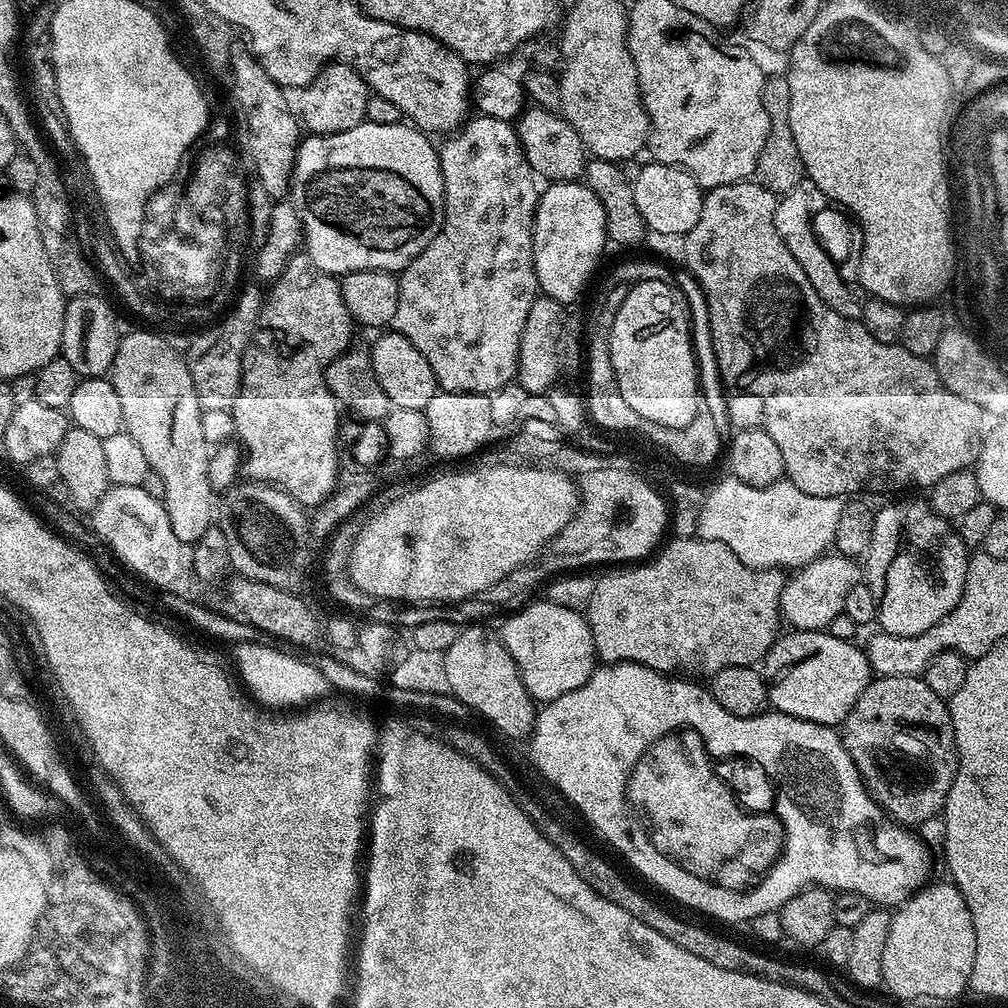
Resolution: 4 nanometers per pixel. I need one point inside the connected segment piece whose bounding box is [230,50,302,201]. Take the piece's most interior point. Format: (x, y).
(271, 136)

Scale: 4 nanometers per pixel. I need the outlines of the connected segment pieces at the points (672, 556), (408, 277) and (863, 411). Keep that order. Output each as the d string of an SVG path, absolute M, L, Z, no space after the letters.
M672 538L651 558L645 559L643 562L633 563L631 566L620 566L615 570L605 572L608 573L597 579L594 594L590 598L590 606L586 610L586 619L592 631L596 654L604 664L641 664L647 668L652 668L655 672L679 674L684 678L700 678L696 676L711 678L716 676L720 670L726 670L730 666L751 668L759 665L767 656L768 651L771 650L772 644L777 640L778 633L781 631L781 629L779 630L780 624L782 625L780 595L786 583L785 573L776 568L746 566L746 562L742 562L742 558L738 558L738 554L734 554L734 550L730 550L730 546L726 546L722 542L699 538L690 540Z
M476 114L463 126L455 129L445 140L448 141L444 145L441 143L438 148L440 169L444 179L444 221L440 232L430 242L430 246L426 246L426 250L422 250L422 254L418 254L418 258L410 261L404 267L403 272L399 273L398 310L394 310L391 327L410 342L414 342L414 346L420 351L422 358L426 358L426 362L430 362L430 370L434 370L436 383L443 391L491 394L517 379L518 369L522 363L526 314L530 314L530 306L536 301L538 295L536 271L532 261L532 222L536 218L538 177L528 164L515 127L507 120Z
M741 182L707 189L704 192L702 218L698 218L698 226L694 226L694 230L690 230L687 236L683 237L682 244L684 244L684 260L688 263L685 264L687 271L699 281L707 295L718 300L725 318L732 323L732 332L737 336L736 344L740 347L741 358L746 363L752 364L744 372L744 380L748 383L745 385L747 391L758 394L758 398L762 398L762 406L766 406L762 427L778 445L786 479L806 494L822 498L831 496L848 498L859 493L856 492L859 488L916 487L928 490L932 485L942 482L946 474L971 469L976 459L980 457L980 450L986 439L986 431L984 432L986 413L982 410L982 406L978 406L978 402L970 402L970 398L954 394L954 390L947 388L941 382L940 375L936 373L936 365L931 359L910 354L910 350L906 350L899 342L894 344L878 342L878 338L874 338L874 334L866 331L859 319L830 310L830 306L826 306L822 298L818 298L814 286L810 286L810 278L802 274L802 266L798 266L794 254L790 254L786 242L778 234L775 221L777 199L777 193L771 192L760 182Z

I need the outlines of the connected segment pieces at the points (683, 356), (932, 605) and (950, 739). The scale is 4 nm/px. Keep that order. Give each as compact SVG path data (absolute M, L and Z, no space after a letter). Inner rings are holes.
M637 281L622 306L618 306L618 314L614 314L614 326L610 330L610 362L614 366L622 398L626 398L626 403L651 424L686 428L695 418L702 404L700 379L697 376L688 306L676 286L666 281Z
M900 500L875 513L872 538L866 544L866 582L876 595L879 631L917 636L942 622L958 606L970 552L964 549L965 537L952 528L931 503L920 500Z
M881 676L873 679L872 683L866 686L866 690L858 698L858 702L854 702L850 714L845 718L842 725L842 739L854 766L860 771L860 777L864 780L864 787L868 789L872 799L897 825L924 824L927 820L934 819L935 816L937 819L943 813L944 803L950 794L950 786L956 780L956 739L954 738L954 726L948 713L945 697L934 694L934 690L930 690L930 686L926 686L923 678L920 676Z

